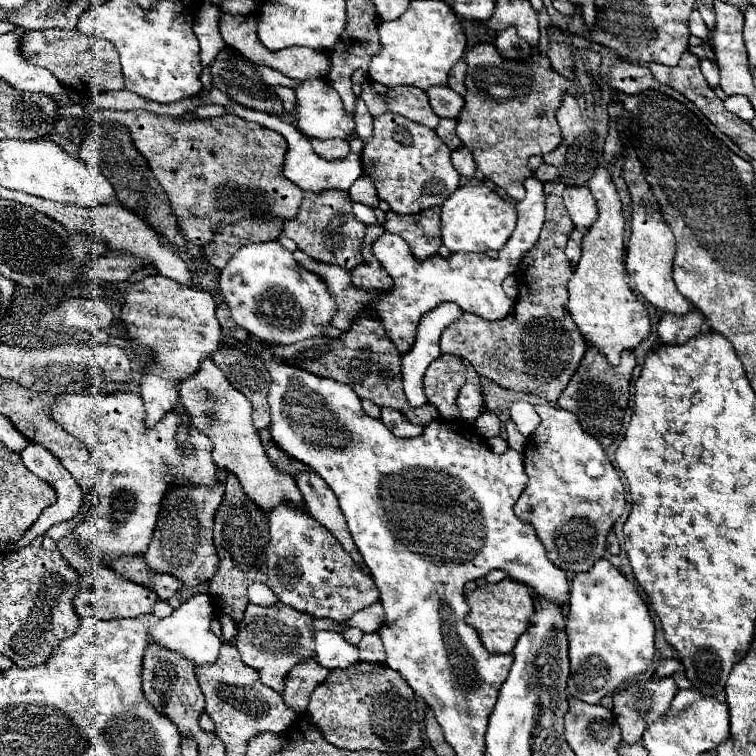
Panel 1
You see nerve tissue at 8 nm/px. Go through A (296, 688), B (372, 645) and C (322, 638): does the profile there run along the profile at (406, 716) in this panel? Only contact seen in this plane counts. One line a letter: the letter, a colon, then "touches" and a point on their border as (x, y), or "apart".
A: touches (314, 690)
B: touches (372, 662)
C: touches (346, 667)

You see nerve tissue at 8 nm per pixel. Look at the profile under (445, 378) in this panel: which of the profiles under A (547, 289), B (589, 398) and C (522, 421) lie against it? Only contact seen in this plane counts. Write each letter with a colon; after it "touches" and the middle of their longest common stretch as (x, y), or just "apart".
A: touches (453, 354)
B: apart
C: apart

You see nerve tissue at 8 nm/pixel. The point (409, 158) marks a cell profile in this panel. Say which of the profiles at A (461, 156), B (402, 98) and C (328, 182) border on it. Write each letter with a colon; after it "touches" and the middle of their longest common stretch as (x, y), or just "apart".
A: touches (455, 168)
B: touches (410, 119)
C: touches (361, 164)

